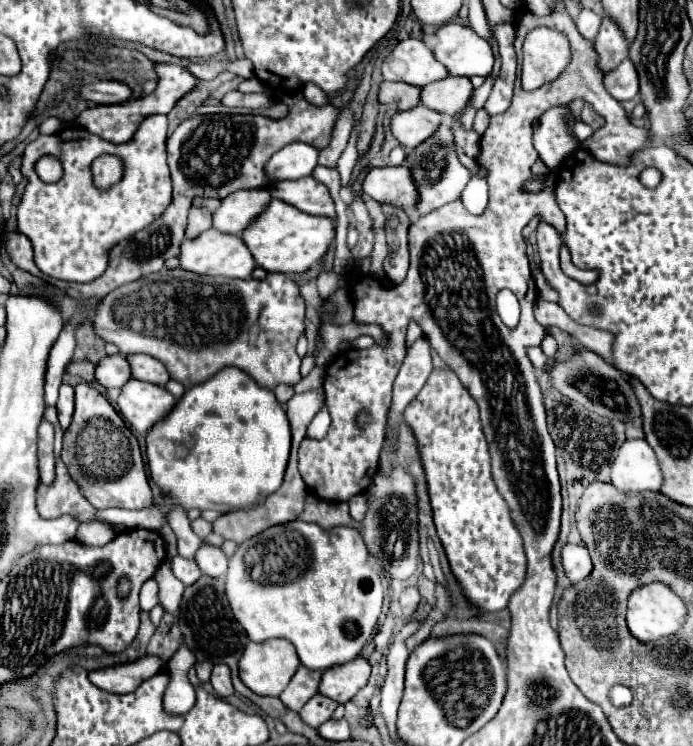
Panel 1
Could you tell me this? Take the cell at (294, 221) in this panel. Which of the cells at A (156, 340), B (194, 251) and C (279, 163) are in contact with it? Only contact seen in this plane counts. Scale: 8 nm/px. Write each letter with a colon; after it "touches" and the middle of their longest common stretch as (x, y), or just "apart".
A: touches (277, 272)
B: touches (249, 250)
C: apart

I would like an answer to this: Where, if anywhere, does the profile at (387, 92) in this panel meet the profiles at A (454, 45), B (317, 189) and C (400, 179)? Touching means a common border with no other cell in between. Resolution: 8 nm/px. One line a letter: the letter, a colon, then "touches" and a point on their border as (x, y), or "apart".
A: apart
B: apart
C: apart

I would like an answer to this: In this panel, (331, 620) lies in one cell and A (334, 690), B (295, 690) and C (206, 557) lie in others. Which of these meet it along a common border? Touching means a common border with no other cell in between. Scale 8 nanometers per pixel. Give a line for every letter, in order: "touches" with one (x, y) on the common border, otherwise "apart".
A: touches (343, 663)
B: touches (310, 669)
C: touches (227, 567)

